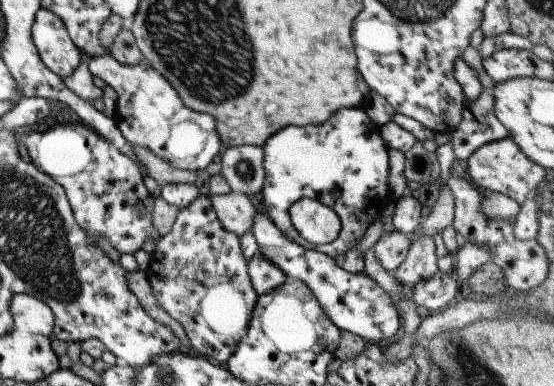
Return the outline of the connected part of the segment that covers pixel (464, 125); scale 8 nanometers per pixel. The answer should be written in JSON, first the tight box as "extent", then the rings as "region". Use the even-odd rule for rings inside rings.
{"extent":[450,89,508,159],"region":[[[484,89],[475,100],[467,102],[459,124],[450,134],[455,159],[467,159],[484,143],[508,138],[507,130],[494,116],[491,91]]]}

